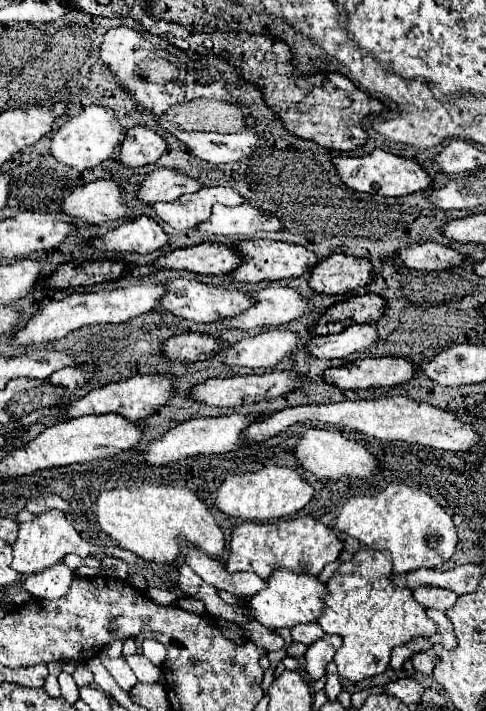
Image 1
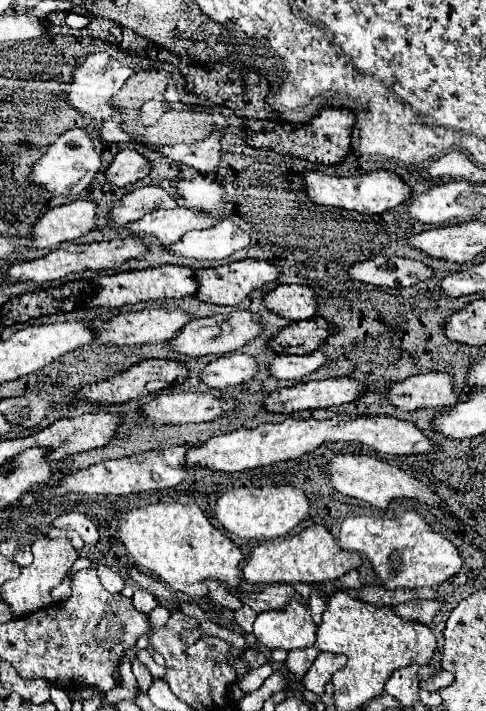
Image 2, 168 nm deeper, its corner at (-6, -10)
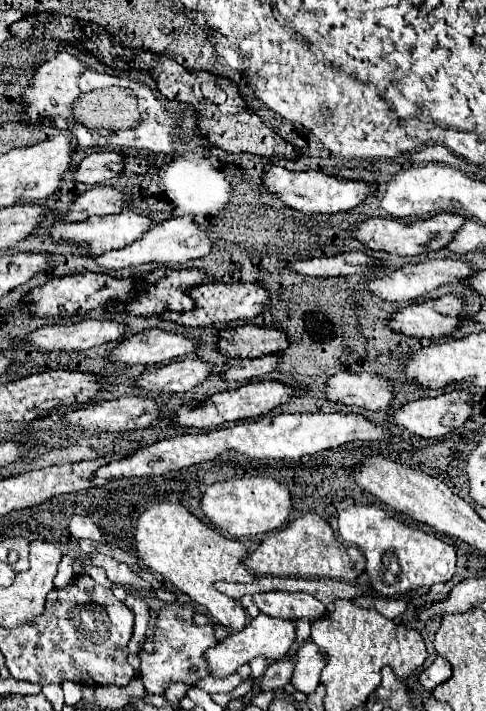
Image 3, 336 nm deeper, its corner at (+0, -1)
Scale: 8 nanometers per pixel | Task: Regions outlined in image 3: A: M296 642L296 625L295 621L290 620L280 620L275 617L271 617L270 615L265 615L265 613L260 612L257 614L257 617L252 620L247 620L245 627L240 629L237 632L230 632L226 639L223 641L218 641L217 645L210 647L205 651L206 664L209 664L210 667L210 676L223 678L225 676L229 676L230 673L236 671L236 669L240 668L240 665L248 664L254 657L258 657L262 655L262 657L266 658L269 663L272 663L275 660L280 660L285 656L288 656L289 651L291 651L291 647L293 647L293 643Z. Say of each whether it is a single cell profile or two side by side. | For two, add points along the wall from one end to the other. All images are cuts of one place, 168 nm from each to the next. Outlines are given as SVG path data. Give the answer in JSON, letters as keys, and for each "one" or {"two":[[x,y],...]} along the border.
{"A":"one"}

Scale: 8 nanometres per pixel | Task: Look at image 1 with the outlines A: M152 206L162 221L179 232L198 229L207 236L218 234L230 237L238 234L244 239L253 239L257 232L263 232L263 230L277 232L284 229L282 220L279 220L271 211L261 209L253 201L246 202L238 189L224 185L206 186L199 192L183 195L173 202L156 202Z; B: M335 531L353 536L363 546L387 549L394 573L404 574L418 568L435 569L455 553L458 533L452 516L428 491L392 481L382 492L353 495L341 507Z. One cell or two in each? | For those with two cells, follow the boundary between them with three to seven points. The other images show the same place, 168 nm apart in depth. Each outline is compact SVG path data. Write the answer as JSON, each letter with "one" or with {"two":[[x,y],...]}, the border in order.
{"A":{"two":[[245,202],[231,206],[217,202],[211,208],[208,218],[198,228]]},"B":"one"}

